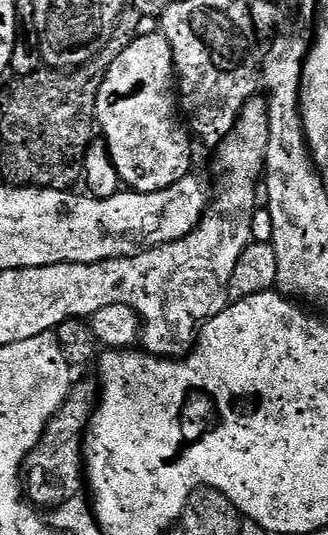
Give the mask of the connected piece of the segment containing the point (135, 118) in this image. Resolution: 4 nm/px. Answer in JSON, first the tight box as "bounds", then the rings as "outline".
{"bounds":[96,34,191,193],"outline":[[[138,34],[127,49],[115,57],[99,89],[96,126],[111,153],[121,182],[128,190],[159,193],[190,174],[191,135],[179,118],[173,54],[164,35]]]}

